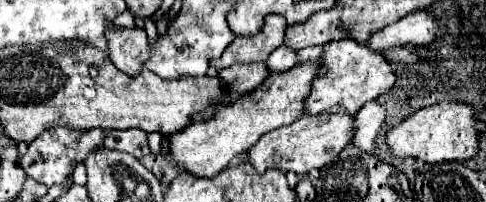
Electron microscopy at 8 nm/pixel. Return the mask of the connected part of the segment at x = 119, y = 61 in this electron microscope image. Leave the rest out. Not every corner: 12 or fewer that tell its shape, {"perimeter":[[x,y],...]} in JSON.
{"perimeter":[[111,23],[107,53],[119,71],[137,75],[149,59],[145,29]]}

